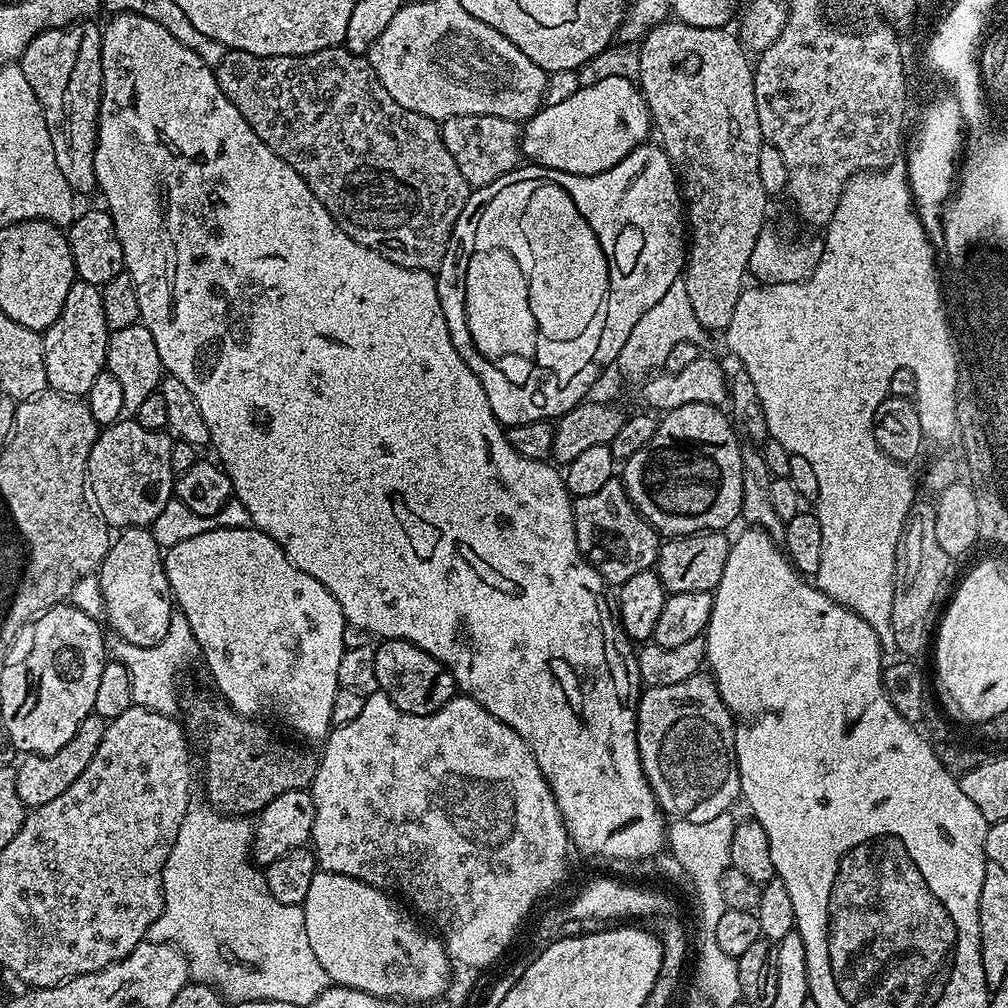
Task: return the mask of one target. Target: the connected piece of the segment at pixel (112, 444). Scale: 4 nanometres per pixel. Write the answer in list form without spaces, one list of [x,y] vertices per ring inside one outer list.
[[[121,418],[99,429],[88,459],[88,483],[96,511],[113,529],[148,528],[174,498],[174,473],[170,466],[173,437],[167,431],[146,430],[135,418]]]

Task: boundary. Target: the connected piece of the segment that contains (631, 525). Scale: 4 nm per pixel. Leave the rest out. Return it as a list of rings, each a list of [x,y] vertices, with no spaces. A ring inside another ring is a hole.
[[[614,478],[594,494],[575,497],[572,505],[578,550],[602,574],[604,583],[619,586],[634,574],[649,571],[655,565],[662,537],[638,514],[624,489],[624,481]]]

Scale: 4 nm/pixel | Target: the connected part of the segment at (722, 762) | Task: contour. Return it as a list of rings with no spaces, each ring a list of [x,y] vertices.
[[[697,674],[686,678],[686,682],[674,682],[674,686],[658,686],[657,688],[645,687],[640,694],[640,702],[636,705],[636,741],[640,751],[640,761],[644,776],[648,785],[652,787],[652,793],[660,804],[660,811],[665,817],[685,820],[686,822],[707,822],[712,818],[727,813],[735,800],[741,799],[740,775],[738,774],[738,762],[736,761],[736,722],[732,718],[732,712],[722,702],[722,698],[716,692],[716,682],[708,674]]]

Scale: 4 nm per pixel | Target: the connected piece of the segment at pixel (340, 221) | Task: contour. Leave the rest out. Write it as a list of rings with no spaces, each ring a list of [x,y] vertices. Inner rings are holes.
[[[343,46],[301,56],[259,56],[249,52],[228,50],[225,51],[222,62],[215,65],[214,71],[222,94],[226,94],[226,98],[230,98],[234,106],[238,106],[242,118],[250,122],[250,130],[254,130],[254,134],[258,134],[258,138],[262,138],[262,142],[266,142],[266,146],[270,146],[270,150],[274,150],[274,154],[278,154],[278,158],[286,162],[286,166],[293,168],[303,178],[306,186],[310,186],[314,198],[318,198],[318,202],[326,206],[330,218],[334,218],[334,222],[347,236],[403,268],[439,269],[454,226],[458,222],[458,214],[462,214],[468,201],[470,185],[466,182],[466,178],[462,178],[462,170],[458,170],[454,158],[450,158],[450,150],[446,150],[446,142],[442,142],[440,124],[414,110],[406,110],[398,106],[398,102],[394,102],[394,98],[386,94],[386,86],[382,86],[376,71],[372,69],[367,59],[362,58],[361,53],[352,52]]]

